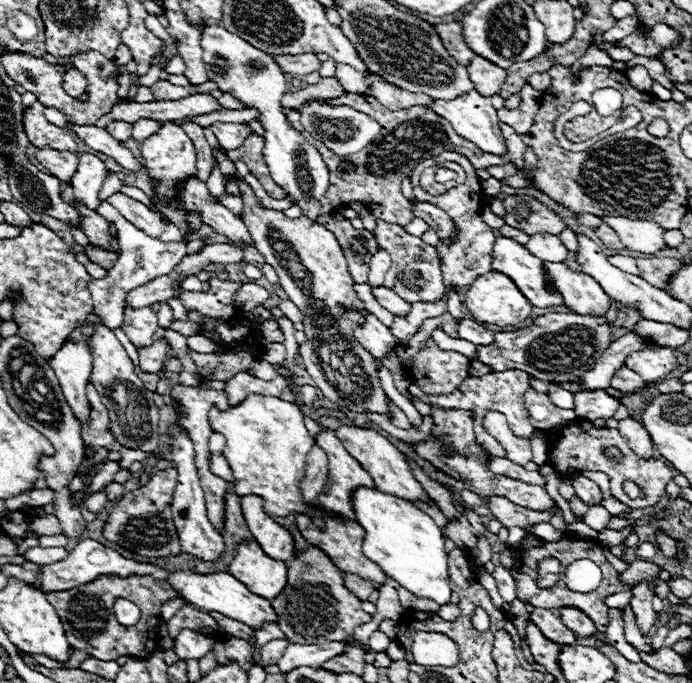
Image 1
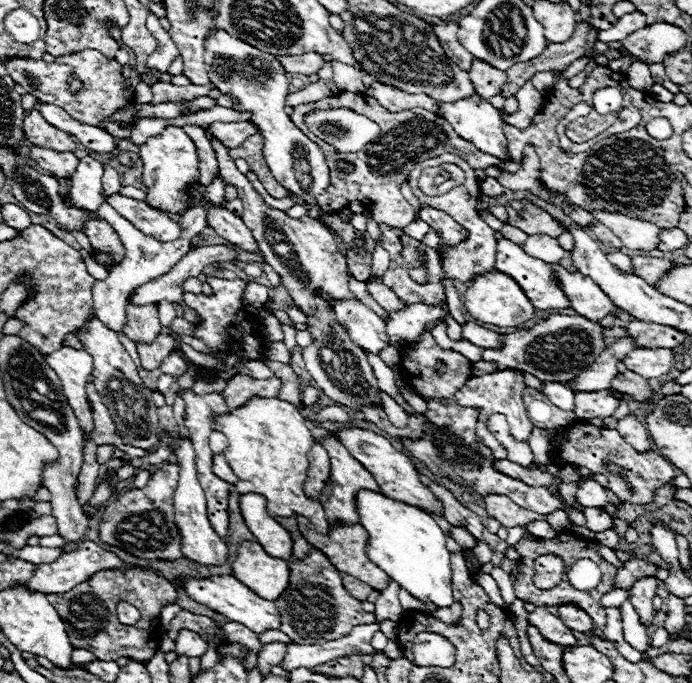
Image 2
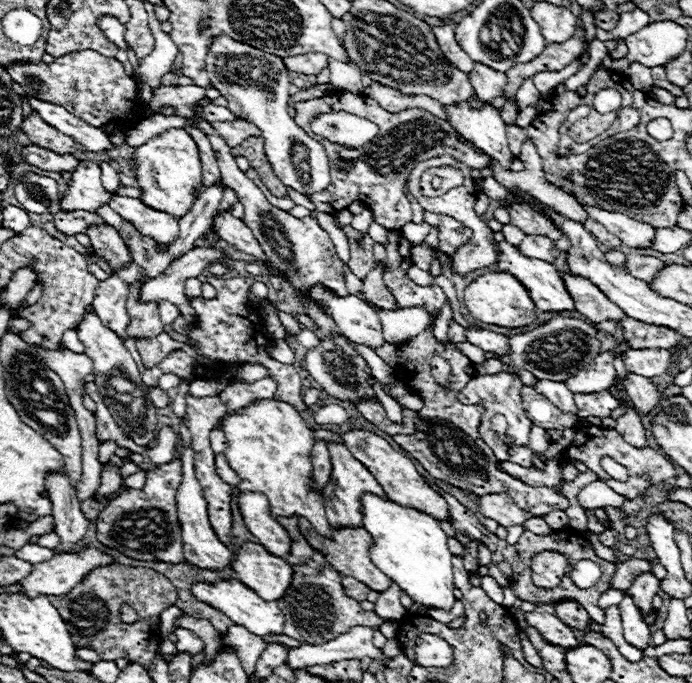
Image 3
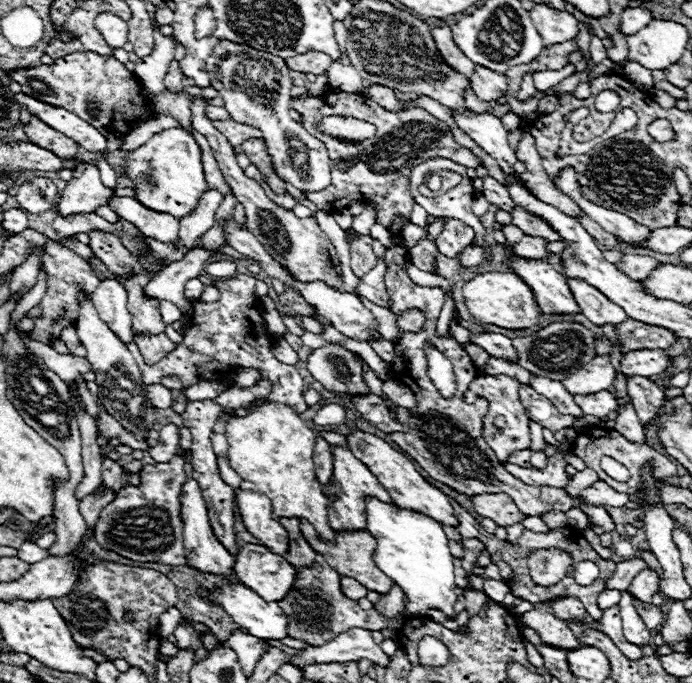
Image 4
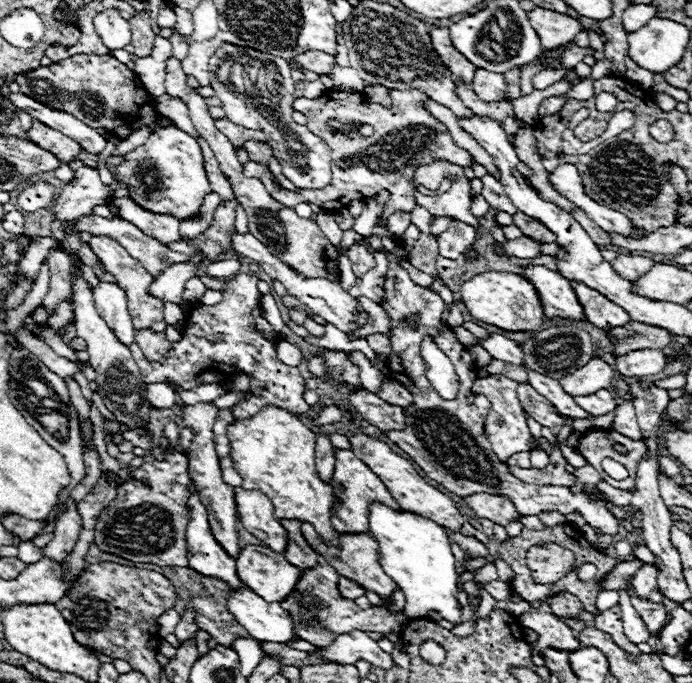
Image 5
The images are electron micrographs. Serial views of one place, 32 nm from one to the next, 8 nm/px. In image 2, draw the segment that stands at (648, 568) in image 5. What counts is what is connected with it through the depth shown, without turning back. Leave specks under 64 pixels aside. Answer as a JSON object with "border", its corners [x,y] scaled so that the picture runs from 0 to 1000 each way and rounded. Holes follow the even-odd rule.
{"border":[[[925,846],[919,849],[919,855],[908,864],[910,867],[910,878],[919,890],[919,896],[925,899],[928,914],[936,919],[945,908],[945,890],[942,890],[942,876],[948,873],[948,861],[951,861],[951,849],[948,846]]]}

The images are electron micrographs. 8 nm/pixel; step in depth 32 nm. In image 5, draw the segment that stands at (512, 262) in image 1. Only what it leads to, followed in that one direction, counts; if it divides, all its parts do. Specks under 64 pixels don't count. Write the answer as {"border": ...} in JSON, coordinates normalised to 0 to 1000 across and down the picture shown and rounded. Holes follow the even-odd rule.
{"border":[[[766,389],[757,398],[757,404],[780,428],[786,460],[792,466],[812,466],[812,469],[829,469],[829,471],[847,466],[844,451],[838,448],[829,422],[815,404],[786,389]]]}

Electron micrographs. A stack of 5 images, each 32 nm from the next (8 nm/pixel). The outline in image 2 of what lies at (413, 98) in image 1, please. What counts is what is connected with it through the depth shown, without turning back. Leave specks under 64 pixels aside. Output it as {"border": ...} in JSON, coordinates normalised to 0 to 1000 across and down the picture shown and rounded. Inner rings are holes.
{"border":[[[540,120],[538,126],[532,126],[526,138],[543,143],[555,158],[561,158],[561,161],[566,161],[566,164],[607,155],[607,158],[618,158],[621,164],[639,170],[639,167],[633,164],[633,149],[627,149],[627,146],[624,146],[621,141],[616,141],[616,138],[590,138],[590,135],[572,132],[569,126],[558,126],[558,123],[552,123],[552,120]]]}

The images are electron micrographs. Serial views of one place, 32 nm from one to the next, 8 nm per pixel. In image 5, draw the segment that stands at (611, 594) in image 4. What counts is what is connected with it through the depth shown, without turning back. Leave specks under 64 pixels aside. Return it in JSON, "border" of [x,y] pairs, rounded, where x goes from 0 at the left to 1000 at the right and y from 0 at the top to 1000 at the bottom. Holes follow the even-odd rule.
{"border":[[[882,864],[882,867],[867,867],[864,873],[861,873],[861,890],[870,896],[870,893],[876,893],[876,890],[882,890],[882,887],[887,887],[887,884],[893,884],[893,867],[887,867],[887,864]]]}

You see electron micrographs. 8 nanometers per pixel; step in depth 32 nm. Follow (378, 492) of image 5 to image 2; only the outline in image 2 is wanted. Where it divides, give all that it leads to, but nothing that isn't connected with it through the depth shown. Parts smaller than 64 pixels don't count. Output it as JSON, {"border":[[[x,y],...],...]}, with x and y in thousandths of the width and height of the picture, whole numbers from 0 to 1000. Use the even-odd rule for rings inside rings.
{"border":[[[465,641],[462,647],[477,668],[477,700],[474,700],[474,709],[471,709],[468,720],[462,723],[462,735],[471,747],[471,755],[474,755],[477,764],[488,764],[488,767],[520,767],[520,755],[517,755],[517,747],[514,747],[514,723],[520,717],[549,720],[549,712],[532,694],[532,688],[491,650],[491,644]]]}

